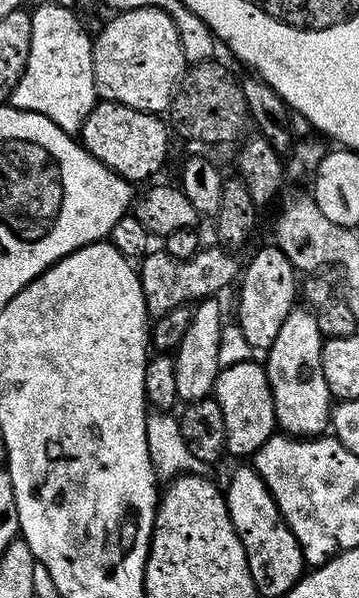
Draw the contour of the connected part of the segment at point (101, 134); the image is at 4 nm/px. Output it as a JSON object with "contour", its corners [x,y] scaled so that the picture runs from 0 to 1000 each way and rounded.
{"contour":[[[279,169],[226,209],[217,232],[265,266],[284,269],[284,276],[340,298],[359,303],[412,299],[440,291],[468,266],[474,212],[460,201],[457,207],[446,199],[454,197],[421,186],[387,186],[337,172]]]}

